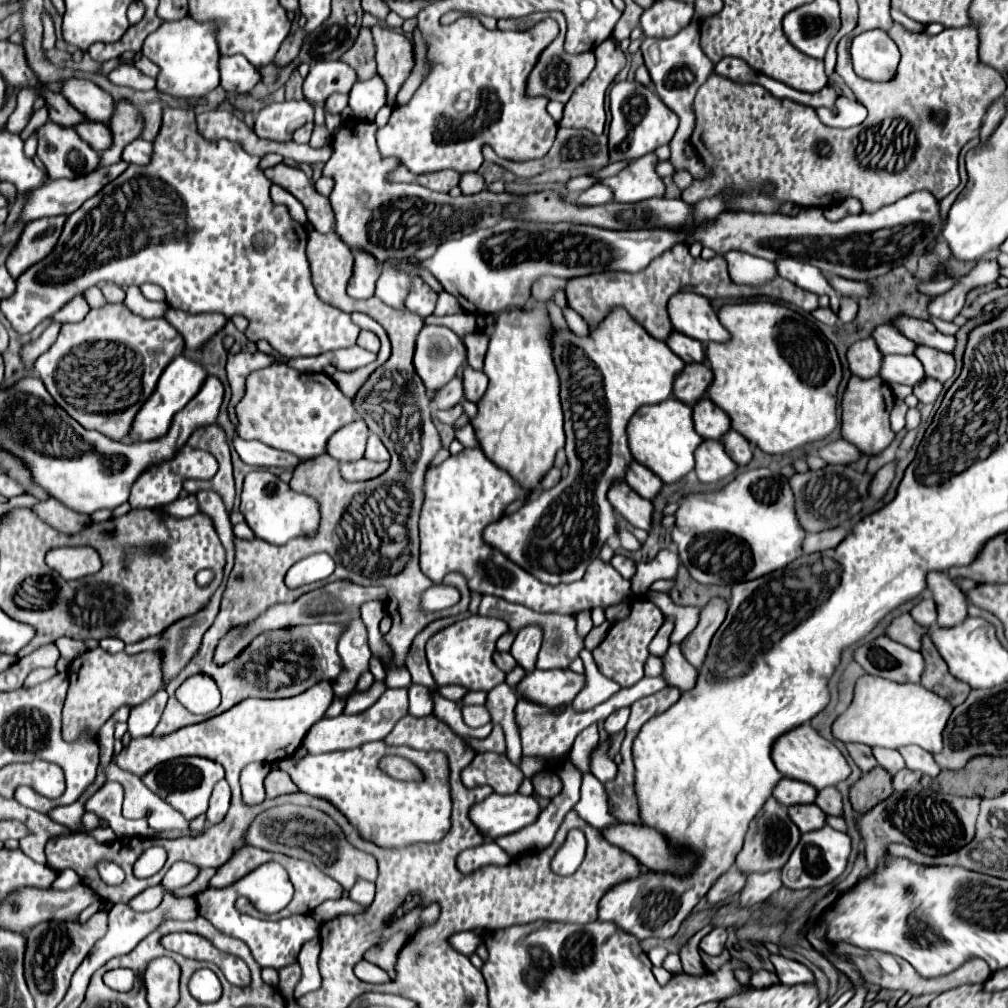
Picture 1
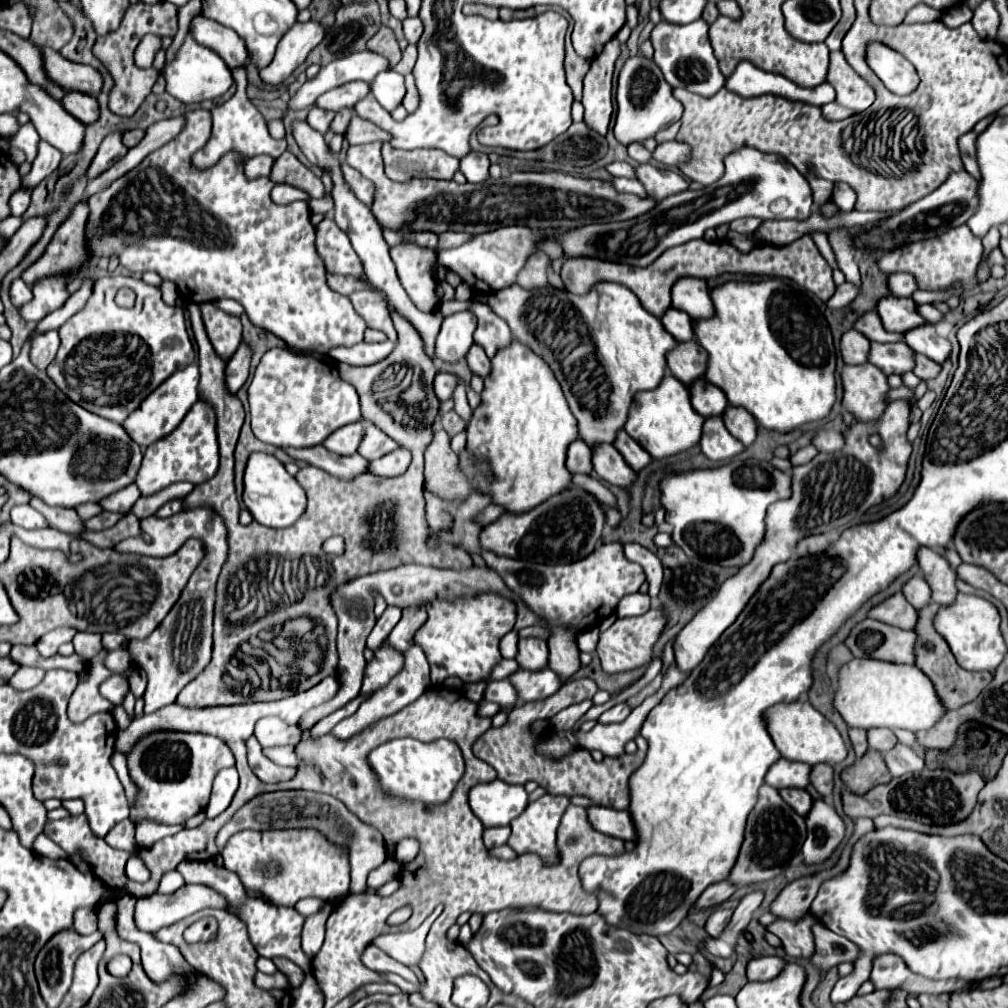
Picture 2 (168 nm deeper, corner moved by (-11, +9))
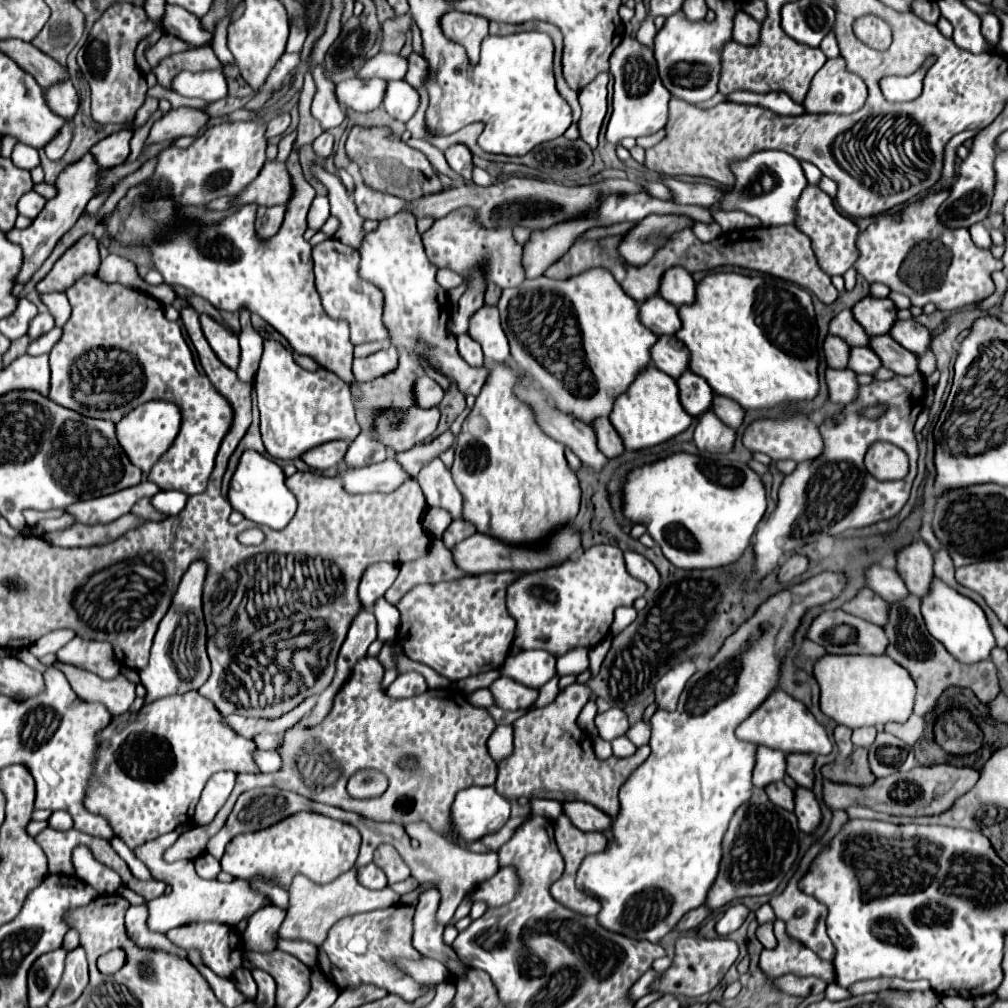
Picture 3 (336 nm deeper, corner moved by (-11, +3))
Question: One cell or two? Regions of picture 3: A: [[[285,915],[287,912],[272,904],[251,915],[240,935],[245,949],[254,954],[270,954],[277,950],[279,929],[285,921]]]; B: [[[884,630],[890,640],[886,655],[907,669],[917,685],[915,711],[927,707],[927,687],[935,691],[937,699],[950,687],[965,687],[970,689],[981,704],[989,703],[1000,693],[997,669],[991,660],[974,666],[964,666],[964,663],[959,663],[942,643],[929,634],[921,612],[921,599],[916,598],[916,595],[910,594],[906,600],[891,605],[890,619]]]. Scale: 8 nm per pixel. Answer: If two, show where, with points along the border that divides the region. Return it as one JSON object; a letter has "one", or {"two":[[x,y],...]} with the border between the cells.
{"A":"one","B":"one"}

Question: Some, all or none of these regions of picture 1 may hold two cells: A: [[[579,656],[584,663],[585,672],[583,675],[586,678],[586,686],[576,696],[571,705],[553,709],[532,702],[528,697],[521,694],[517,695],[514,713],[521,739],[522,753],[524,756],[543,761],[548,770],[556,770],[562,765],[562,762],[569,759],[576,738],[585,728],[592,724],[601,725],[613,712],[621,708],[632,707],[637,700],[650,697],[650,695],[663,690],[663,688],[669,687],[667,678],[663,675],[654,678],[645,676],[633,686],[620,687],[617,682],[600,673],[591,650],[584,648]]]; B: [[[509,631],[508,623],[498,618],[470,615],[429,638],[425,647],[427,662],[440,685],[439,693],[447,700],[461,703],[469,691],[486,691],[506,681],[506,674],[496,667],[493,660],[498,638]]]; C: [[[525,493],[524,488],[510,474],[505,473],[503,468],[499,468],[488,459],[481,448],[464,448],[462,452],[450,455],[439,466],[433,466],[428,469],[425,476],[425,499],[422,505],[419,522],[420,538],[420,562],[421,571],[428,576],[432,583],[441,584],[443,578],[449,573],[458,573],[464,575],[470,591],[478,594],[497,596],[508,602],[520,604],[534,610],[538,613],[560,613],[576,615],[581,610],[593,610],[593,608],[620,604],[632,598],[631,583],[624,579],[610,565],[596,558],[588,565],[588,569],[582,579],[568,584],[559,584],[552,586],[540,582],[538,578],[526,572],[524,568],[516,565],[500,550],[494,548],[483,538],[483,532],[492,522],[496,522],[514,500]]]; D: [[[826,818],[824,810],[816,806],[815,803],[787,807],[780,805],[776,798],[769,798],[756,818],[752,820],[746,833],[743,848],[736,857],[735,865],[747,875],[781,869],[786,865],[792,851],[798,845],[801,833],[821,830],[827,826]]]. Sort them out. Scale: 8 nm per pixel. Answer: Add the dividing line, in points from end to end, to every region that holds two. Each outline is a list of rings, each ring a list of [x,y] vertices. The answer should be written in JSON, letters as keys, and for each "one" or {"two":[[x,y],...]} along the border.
{"A":{"two":[[621,688],[591,708],[580,710],[570,705]]},"B":{"two":[[441,687],[449,684],[463,685],[468,691]]},"C":"one","D":{"two":[[788,807],[788,816],[801,832]]}}

